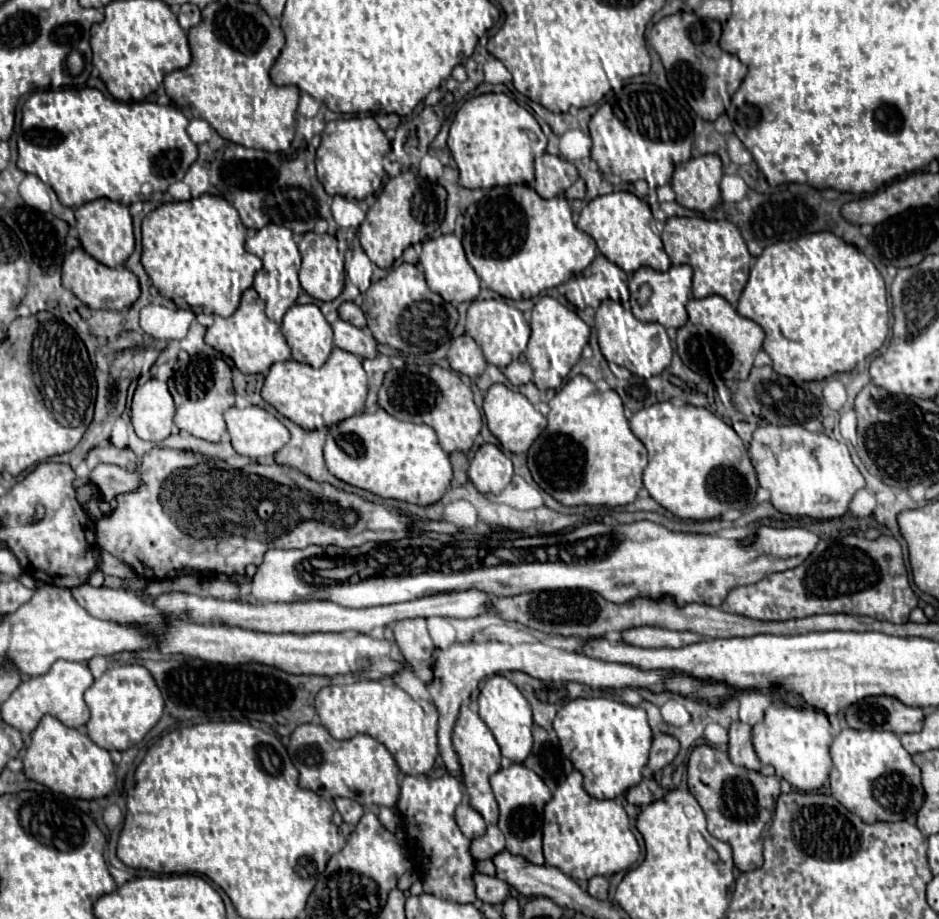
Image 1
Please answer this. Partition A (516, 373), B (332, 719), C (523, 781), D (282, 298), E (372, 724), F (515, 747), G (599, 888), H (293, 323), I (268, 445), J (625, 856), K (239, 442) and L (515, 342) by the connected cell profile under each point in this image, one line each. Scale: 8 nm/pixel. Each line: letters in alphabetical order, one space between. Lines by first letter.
A
B E
C
D
F
G
H
I K
J
L

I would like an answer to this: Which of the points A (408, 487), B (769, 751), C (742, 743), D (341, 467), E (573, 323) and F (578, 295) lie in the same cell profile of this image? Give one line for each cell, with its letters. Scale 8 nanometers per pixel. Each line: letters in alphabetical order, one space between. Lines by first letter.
A D
B
C
E
F

